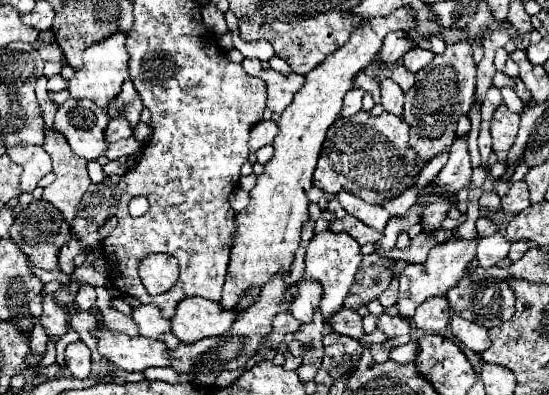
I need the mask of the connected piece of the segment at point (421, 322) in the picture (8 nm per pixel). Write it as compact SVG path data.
M433 297L415 311L413 325L423 333L441 333L449 323L449 301L447 297Z

